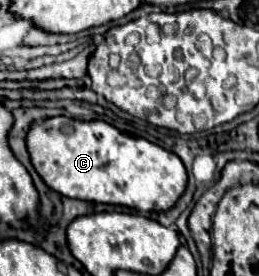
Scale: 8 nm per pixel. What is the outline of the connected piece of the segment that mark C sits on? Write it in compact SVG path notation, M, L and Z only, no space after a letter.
M65 116L47 118L43 124L31 126L27 134L27 148L31 154L31 162L37 174L43 178L43 182L59 194L65 194L67 198L79 198L101 204L119 204L135 208L139 212L163 212L173 208L187 188L187 170L177 154L147 142L145 138L127 136L115 126L101 120L79 122Z

